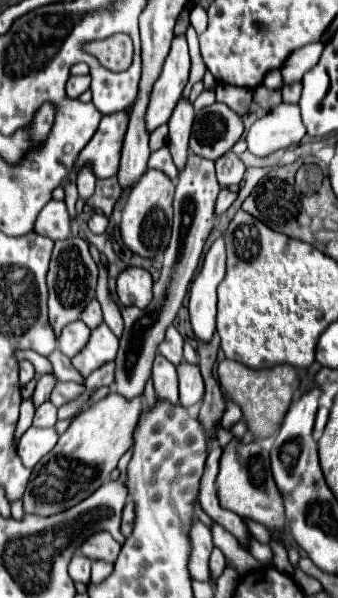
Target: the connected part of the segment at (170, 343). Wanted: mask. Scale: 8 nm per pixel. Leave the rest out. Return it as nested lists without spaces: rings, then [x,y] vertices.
[[[171,325],[167,329],[165,341],[159,345],[159,353],[163,353],[173,365],[181,365],[183,363],[183,337],[181,333]]]

